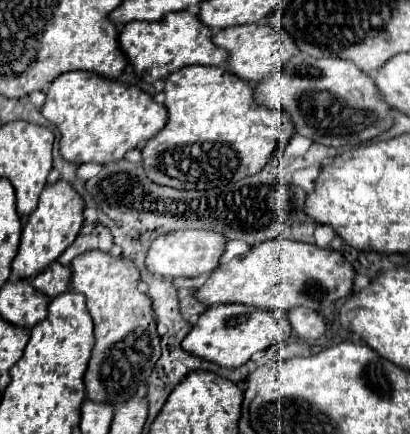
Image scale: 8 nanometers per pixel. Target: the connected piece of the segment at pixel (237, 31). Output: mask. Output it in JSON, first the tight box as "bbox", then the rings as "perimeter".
{"bbox":[212,23,298,83],"perimeter":[[[262,23],[226,27],[212,35],[212,43],[228,51],[226,69],[248,83],[262,81],[270,73],[270,69],[280,69],[286,63],[286,59],[290,59],[298,51],[294,41],[290,41],[290,37],[282,33],[282,29],[270,29],[268,25],[262,25]]]}

